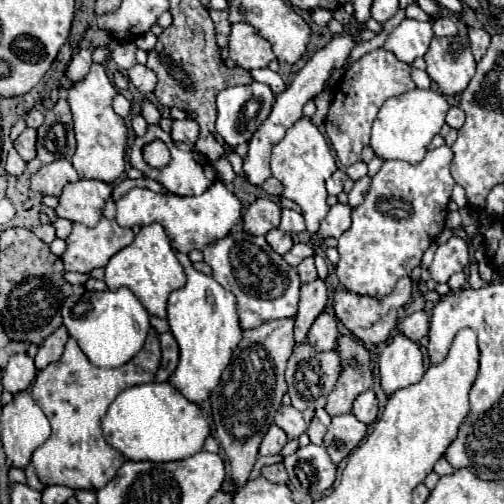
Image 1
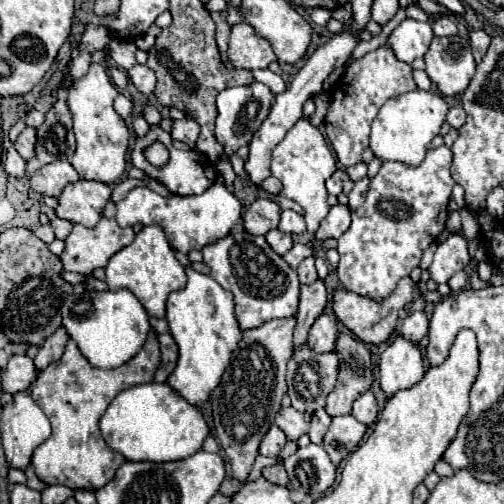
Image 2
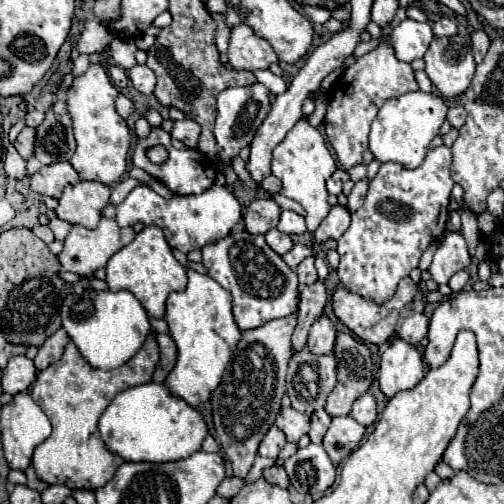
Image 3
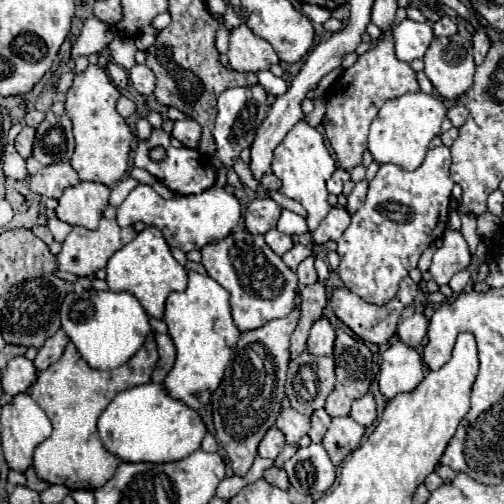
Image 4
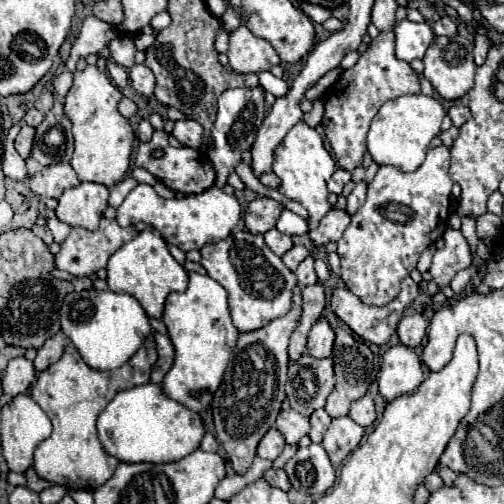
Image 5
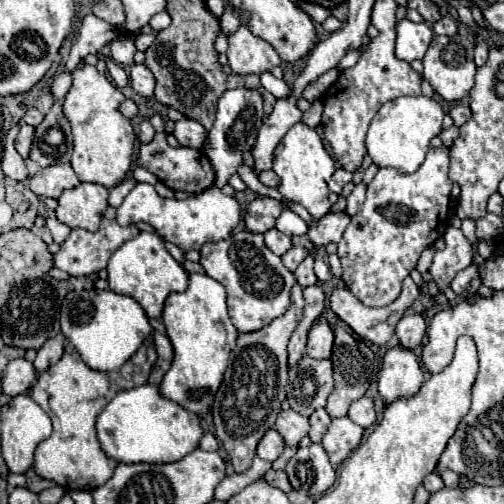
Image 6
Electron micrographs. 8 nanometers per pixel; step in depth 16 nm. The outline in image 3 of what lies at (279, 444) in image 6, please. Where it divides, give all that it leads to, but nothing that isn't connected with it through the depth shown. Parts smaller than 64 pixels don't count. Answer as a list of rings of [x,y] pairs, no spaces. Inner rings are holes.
[[[272,426],[272,428],[266,432],[266,436],[262,438],[260,448],[258,448],[258,454],[264,456],[264,458],[276,458],[276,456],[280,454],[280,450],[284,448],[284,444],[286,444],[284,432],[280,432],[280,428]]]

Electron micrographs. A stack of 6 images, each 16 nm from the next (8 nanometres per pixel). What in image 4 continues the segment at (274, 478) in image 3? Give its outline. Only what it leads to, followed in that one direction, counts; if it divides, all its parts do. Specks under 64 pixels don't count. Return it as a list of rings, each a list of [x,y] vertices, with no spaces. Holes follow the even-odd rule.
[[[270,468],[270,470],[266,470],[266,472],[264,472],[264,480],[266,480],[268,484],[272,484],[272,486],[282,488],[282,490],[288,490],[288,488],[290,488],[288,476],[286,476],[286,472],[284,472],[282,468]]]

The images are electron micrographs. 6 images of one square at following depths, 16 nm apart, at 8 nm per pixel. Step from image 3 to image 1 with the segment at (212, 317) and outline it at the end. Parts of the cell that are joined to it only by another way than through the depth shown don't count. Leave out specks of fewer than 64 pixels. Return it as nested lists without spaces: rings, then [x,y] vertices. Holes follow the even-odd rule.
[[[176,252],[178,262],[184,266],[188,282],[184,288],[174,290],[168,298],[168,324],[170,332],[180,346],[180,360],[168,382],[192,404],[202,404],[218,386],[224,368],[230,364],[232,352],[242,340],[242,328],[236,314],[236,298],[224,290],[212,276],[196,272],[186,254]]]

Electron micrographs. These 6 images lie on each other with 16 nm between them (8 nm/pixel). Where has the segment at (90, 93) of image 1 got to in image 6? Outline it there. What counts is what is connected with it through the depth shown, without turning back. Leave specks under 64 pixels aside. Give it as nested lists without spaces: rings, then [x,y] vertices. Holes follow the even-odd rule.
[[[84,64],[70,74],[72,86],[62,104],[64,116],[68,118],[74,136],[74,152],[70,164],[80,182],[94,182],[110,190],[130,174],[136,142],[132,122],[120,114],[124,94],[108,80],[108,76],[100,74],[96,66]]]

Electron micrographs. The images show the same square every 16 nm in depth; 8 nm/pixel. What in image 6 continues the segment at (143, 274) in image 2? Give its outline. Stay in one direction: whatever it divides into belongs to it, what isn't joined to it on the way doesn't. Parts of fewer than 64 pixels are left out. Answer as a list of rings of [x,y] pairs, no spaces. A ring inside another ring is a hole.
[[[140,232],[112,254],[108,262],[108,284],[112,292],[134,298],[144,308],[148,318],[160,318],[166,296],[170,292],[184,292],[188,288],[188,274],[168,254],[156,232]]]

